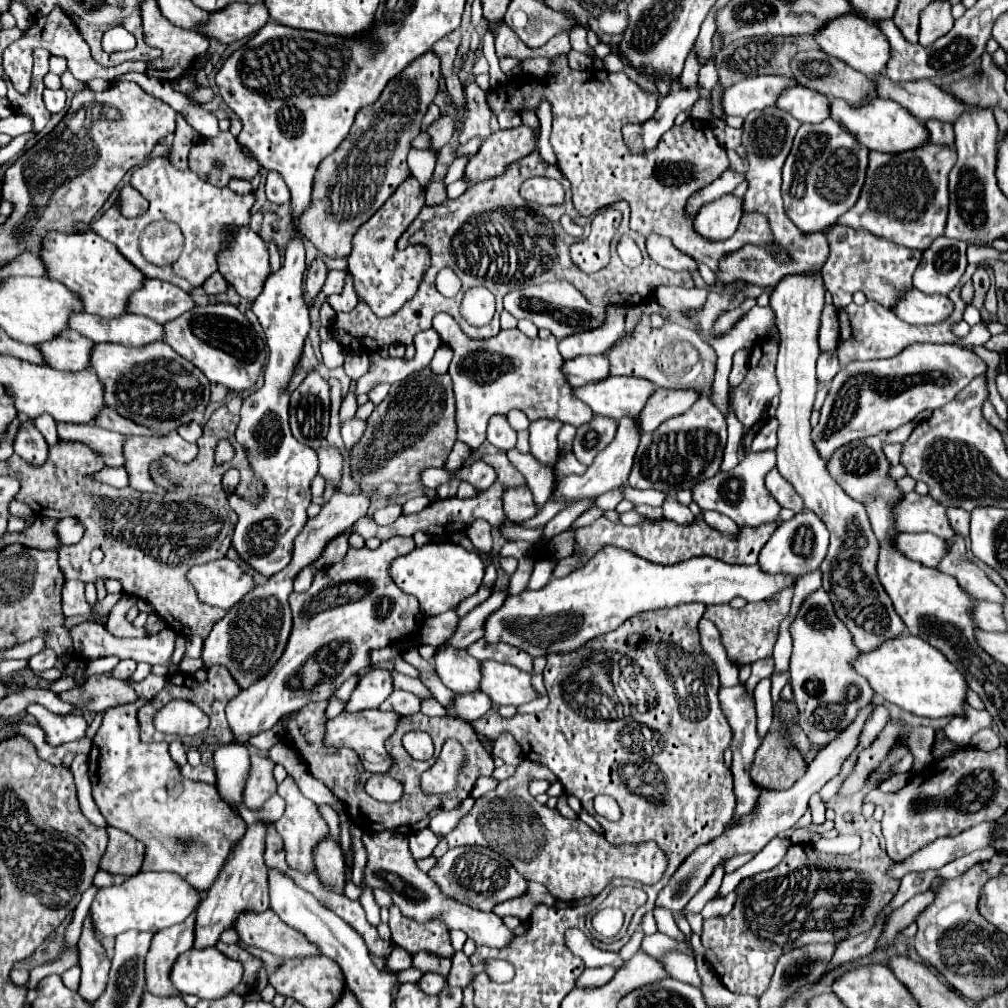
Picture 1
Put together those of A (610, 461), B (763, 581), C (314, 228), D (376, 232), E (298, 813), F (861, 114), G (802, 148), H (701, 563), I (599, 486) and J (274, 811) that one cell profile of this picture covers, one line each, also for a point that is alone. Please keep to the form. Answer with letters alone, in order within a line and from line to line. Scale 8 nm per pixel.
A I
B H
C
D
E
F
G
J

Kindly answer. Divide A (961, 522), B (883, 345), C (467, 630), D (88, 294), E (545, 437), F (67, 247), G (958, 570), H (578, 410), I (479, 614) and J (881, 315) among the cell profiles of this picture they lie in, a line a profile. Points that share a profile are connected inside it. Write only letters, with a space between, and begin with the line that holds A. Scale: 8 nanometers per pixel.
A
B J
C I
D F
E
G
H

